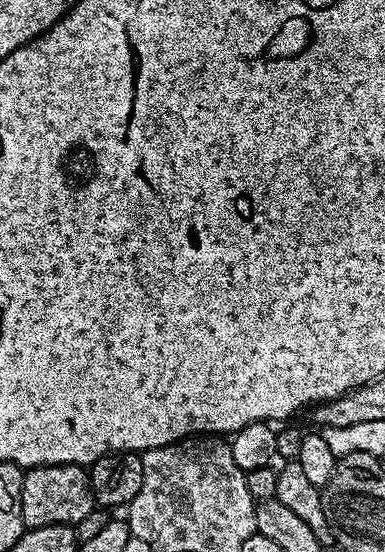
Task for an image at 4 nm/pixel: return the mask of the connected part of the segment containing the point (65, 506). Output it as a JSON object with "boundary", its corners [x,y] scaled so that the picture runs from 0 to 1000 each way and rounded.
{"boundary":[[[143,841],[78,848],[65,853],[57,873],[57,938],[65,958],[184,949],[195,953],[252,918],[239,893],[231,850],[205,841]]]}

